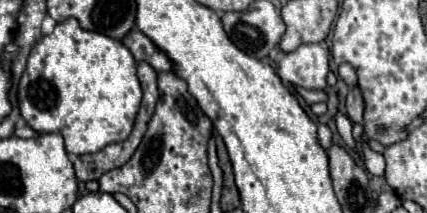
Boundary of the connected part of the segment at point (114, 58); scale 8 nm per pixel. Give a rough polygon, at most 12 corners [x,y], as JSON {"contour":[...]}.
{"contour":[[67,18],[33,46],[21,116],[69,154],[127,140],[143,94],[119,40]]}

